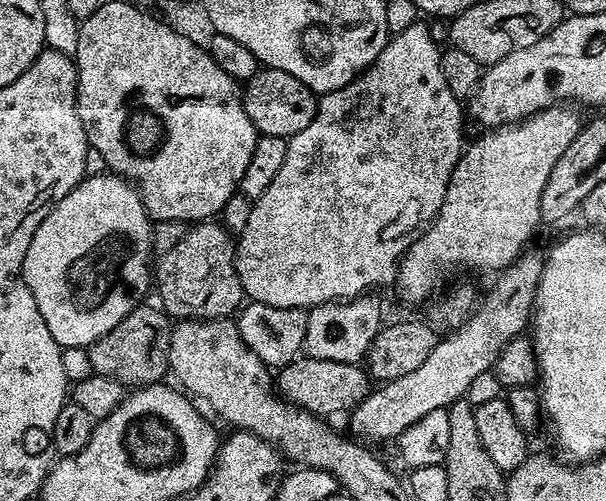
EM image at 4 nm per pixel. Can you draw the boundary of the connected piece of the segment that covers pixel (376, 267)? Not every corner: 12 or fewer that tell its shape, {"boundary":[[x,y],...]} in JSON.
{"boundary":[[424,22],[319,95],[236,242],[245,295],[392,286],[465,149]]}

